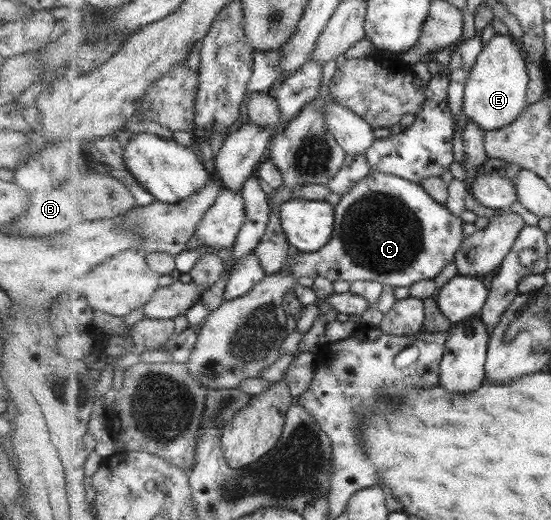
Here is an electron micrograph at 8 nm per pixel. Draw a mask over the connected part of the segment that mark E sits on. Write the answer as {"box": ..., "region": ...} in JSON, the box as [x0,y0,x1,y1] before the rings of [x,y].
{"box":[462,36,531,131],"region":[[[494,36],[483,44],[482,50],[470,69],[465,84],[462,110],[469,120],[487,131],[505,128],[523,115],[528,102],[531,75],[527,57],[511,36]]]}

